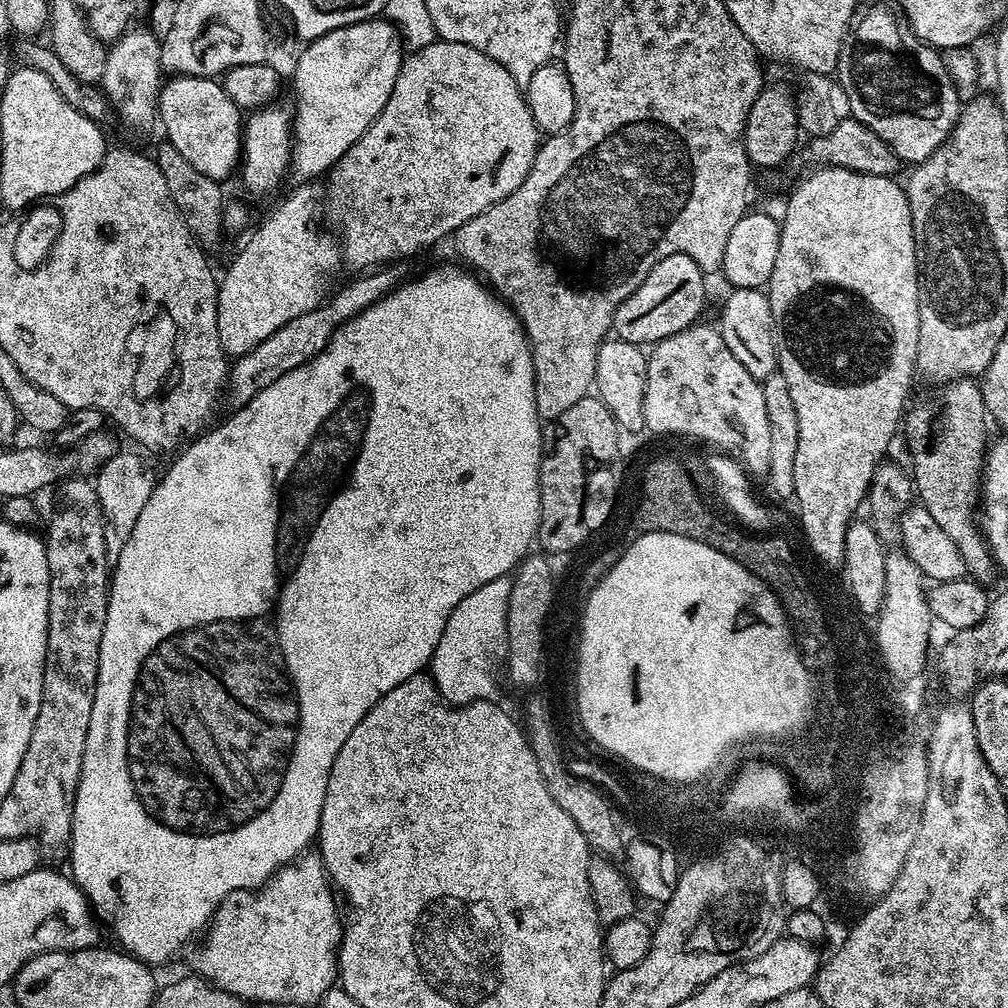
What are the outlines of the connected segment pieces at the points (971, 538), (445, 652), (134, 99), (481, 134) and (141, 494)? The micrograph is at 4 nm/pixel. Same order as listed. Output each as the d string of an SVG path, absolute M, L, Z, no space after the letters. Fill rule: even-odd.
M975 379L950 380L946 384L933 387L932 392L925 394L921 400L913 399L910 407L902 417L902 440L908 443L908 452L912 455L910 475L918 497L919 507L925 508L938 522L938 527L954 538L954 546L958 546L958 554L962 554L962 562L967 575L977 582L985 582L992 575L997 575L996 561L992 559L992 551L978 523L978 505L982 500L982 477L984 474L984 458L990 447L988 440L989 417L985 413L982 390Z
M503 576L494 582L486 582L486 586L478 586L474 594L466 594L466 598L462 598L462 602L454 606L454 614L450 614L446 630L442 630L442 638L438 638L438 646L430 665L431 678L445 704L459 706L473 704L475 700L492 700L495 697L496 679L502 676L502 665L508 651L508 603L511 589L511 579Z
M127 28L118 39L111 41L106 58L106 74L99 87L108 100L111 111L132 132L148 132L158 124L160 90L165 75L160 53L161 37L148 28Z
M439 38L433 40L430 46L409 51L405 55L404 65L400 67L400 73L394 82L394 90L390 94L386 106L382 106L382 114L378 114L378 118L374 118L374 122L368 127L366 134L362 134L362 138L358 138L358 142L354 142L354 146L350 146L350 150L346 150L346 154L342 154L340 161L326 176L326 181L328 180L326 208L332 211L333 218L340 223L338 243L342 249L343 267L345 269L353 268L353 273L360 274L365 270L392 266L400 262L396 260L408 260L411 256L418 255L423 248L438 243L443 236L444 239L451 237L452 233L458 230L458 226L470 222L478 214L482 214L482 210L494 206L494 202L506 198L506 194L510 194L514 190L518 190L518 186L522 186L526 174L530 174L530 166L534 162L541 143L542 132L537 127L535 118L532 117L531 110L528 108L525 93L516 85L514 78L510 78L510 70L506 70L506 66L498 66L498 62L494 62L494 58L486 58L486 54L482 54L482 50L474 50L474 46Z
M124 450L117 451L95 473L94 483L104 519L104 541L109 565L114 566L118 562L118 554L122 554L126 538L130 538L130 533L138 522L138 514L142 514L157 479L157 473L152 473L151 466L142 457Z

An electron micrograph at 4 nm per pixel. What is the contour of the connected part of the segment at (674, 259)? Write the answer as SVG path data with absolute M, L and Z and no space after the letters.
M670 254L670 258L662 258L662 262L646 274L642 286L618 306L615 335L631 344L655 346L675 332L692 327L701 319L700 311L704 308L704 280L706 274L694 258L686 254Z

